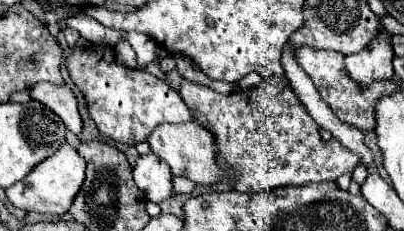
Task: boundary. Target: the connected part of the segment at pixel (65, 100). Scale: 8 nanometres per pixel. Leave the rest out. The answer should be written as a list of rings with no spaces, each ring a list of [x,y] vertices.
[[[37,82],[37,84],[31,84],[27,90],[33,100],[37,100],[37,102],[45,104],[49,110],[53,110],[65,122],[67,130],[71,130],[73,134],[81,132],[81,116],[77,112],[77,100],[67,86]]]

